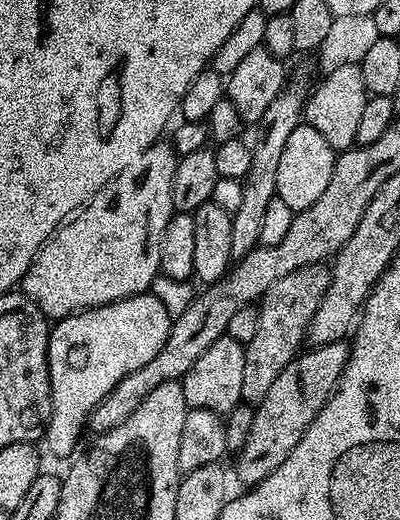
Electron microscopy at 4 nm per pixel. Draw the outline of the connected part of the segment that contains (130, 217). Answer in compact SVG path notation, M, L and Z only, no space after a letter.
M156 142L151 144L145 150L145 154L141 154L141 158L137 158L129 166L125 166L125 170L121 170L119 175L111 181L110 185L102 188L96 196L82 210L75 213L70 220L64 223L63 227L43 245L42 250L37 253L35 260L29 266L29 270L23 275L21 281L21 291L23 295L28 296L34 304L43 311L43 315L48 321L54 322L63 320L66 316L73 315L74 312L83 312L87 308L99 308L102 304L112 304L118 300L124 300L130 296L144 295L150 289L151 283L155 276L160 275L159 263L161 262L161 234L165 234L165 226L171 221L173 215L173 182L175 178L175 168L177 161L177 153L170 143Z

